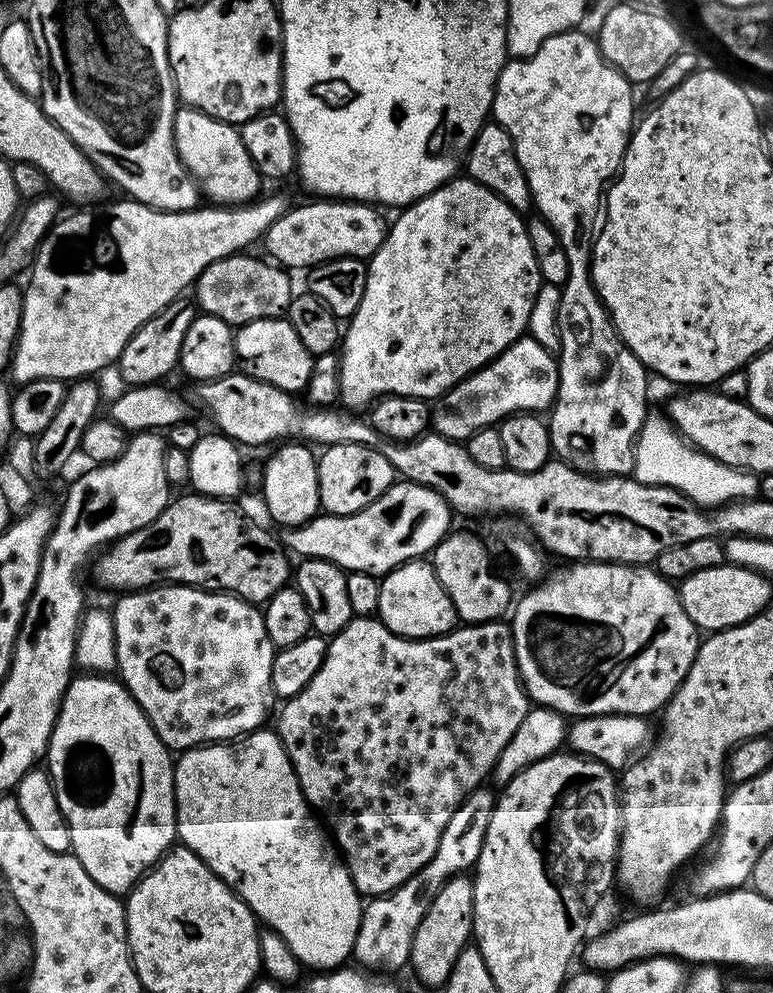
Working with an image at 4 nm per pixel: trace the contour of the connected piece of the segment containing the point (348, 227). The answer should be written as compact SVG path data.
M316 198L313 201L313 204L300 204L297 208L296 205L289 207L288 213L278 218L278 222L274 222L274 226L264 233L262 245L277 265L288 270L311 270L327 260L343 256L367 261L388 237L389 221L384 221L380 213L383 211L371 203L339 198Z

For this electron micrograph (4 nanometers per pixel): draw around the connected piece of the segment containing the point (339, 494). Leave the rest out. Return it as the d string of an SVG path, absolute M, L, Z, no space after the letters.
M329 444L319 453L318 488L321 509L329 516L354 514L370 502L382 498L390 485L397 483L398 473L380 448L365 444Z

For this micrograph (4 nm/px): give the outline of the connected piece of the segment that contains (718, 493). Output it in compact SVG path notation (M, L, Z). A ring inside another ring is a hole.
M648 418L644 423L636 446L635 479L644 484L677 488L701 506L723 506L757 495L757 477L753 473L743 468L732 468L731 465L700 451L685 440L667 419L664 420Z

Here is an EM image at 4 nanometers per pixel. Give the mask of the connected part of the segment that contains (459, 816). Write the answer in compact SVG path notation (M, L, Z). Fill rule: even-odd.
M477 788L460 804L442 832L434 858L422 870L412 875L402 887L386 895L373 897L363 905L352 955L361 967L384 966L390 961L392 967L400 968L409 963L414 930L418 928L438 890L450 877L471 871L476 865L495 808L495 793L491 793L487 788Z

